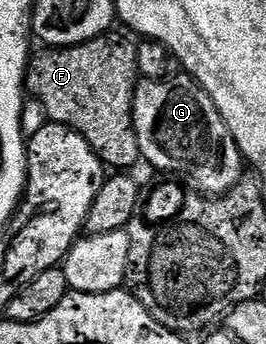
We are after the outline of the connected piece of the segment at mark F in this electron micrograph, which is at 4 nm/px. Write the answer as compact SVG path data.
M130 36L95 37L80 45L47 47L27 62L25 89L45 107L48 122L80 133L93 147L104 166L131 171L141 154L133 123L135 87L141 78L137 67L137 45Z

